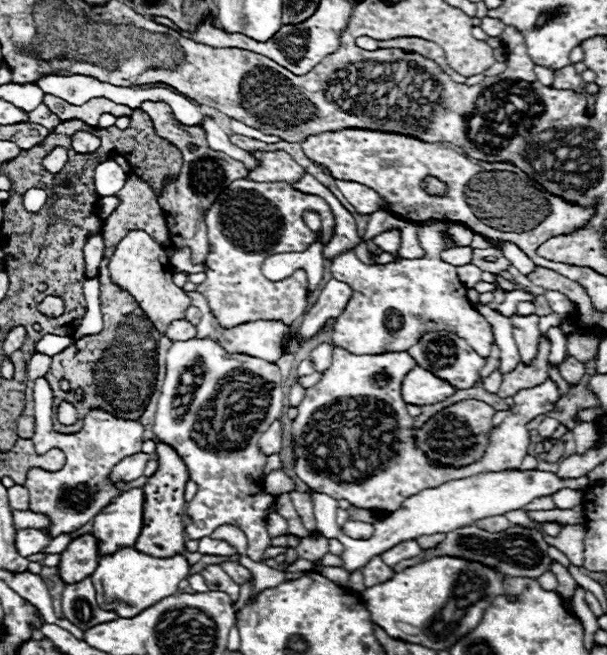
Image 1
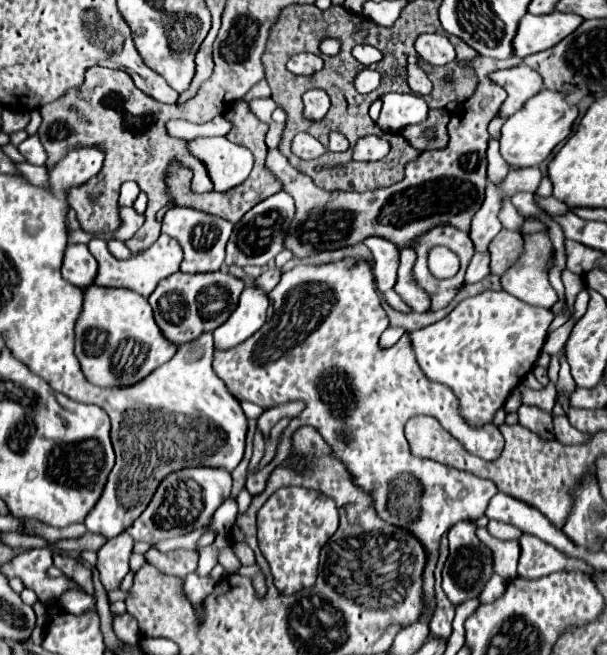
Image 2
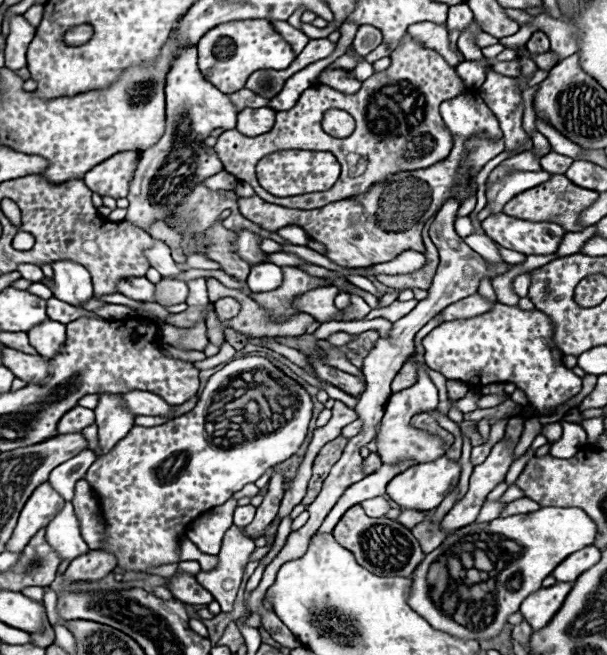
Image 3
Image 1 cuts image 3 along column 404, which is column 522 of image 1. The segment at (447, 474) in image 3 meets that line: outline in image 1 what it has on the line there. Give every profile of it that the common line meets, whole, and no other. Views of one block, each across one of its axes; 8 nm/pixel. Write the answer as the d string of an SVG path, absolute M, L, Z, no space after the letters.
M502 470L502 472L484 472L476 474L464 480L452 480L448 484L442 484L438 488L428 488L422 490L420 494L414 494L412 498L402 502L402 508L396 514L384 516L376 520L376 530L374 536L368 540L354 540L348 538L346 534L340 532L340 528L335 526L337 501L322 493L313 492L310 496L313 502L314 518L317 529L326 538L338 538L344 546L342 552L342 568L348 572L360 570L368 564L368 560L376 554L382 554L390 550L392 546L400 544L402 540L416 540L418 536L424 534L438 534L438 532L452 532L456 528L468 526L474 520L488 518L488 516L500 516L512 510L522 510L526 504L530 504L534 498L540 496L552 496L562 488L584 488L588 486L588 478L558 478L554 472L542 472L542 470Z

